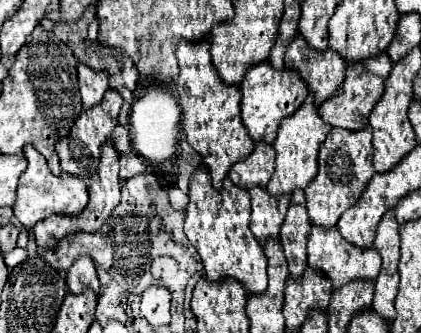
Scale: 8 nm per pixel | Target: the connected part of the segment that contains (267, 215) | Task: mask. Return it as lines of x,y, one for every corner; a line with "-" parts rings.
250,189
250,199
252,199
250,229
260,247
264,247
266,241
280,237
280,227
288,211
290,197
270,197
266,189

